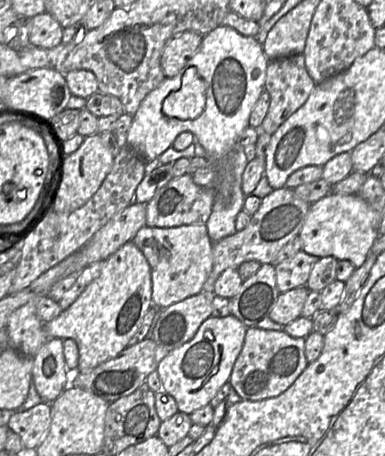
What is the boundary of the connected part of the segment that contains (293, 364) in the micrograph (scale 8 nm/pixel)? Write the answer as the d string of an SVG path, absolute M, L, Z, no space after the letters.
M248 327L229 384L242 400L263 400L276 397L288 389L307 367L305 338L292 337L284 330Z

